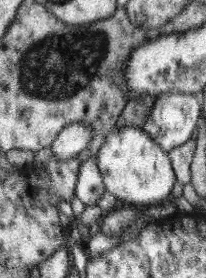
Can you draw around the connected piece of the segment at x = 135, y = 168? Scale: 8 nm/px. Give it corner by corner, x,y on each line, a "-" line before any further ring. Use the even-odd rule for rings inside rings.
135,126
118,128
106,136
105,143
96,156
96,162
105,190
115,198
138,207
162,204
171,198
170,194
177,182
169,153
162,150
161,145
145,129

